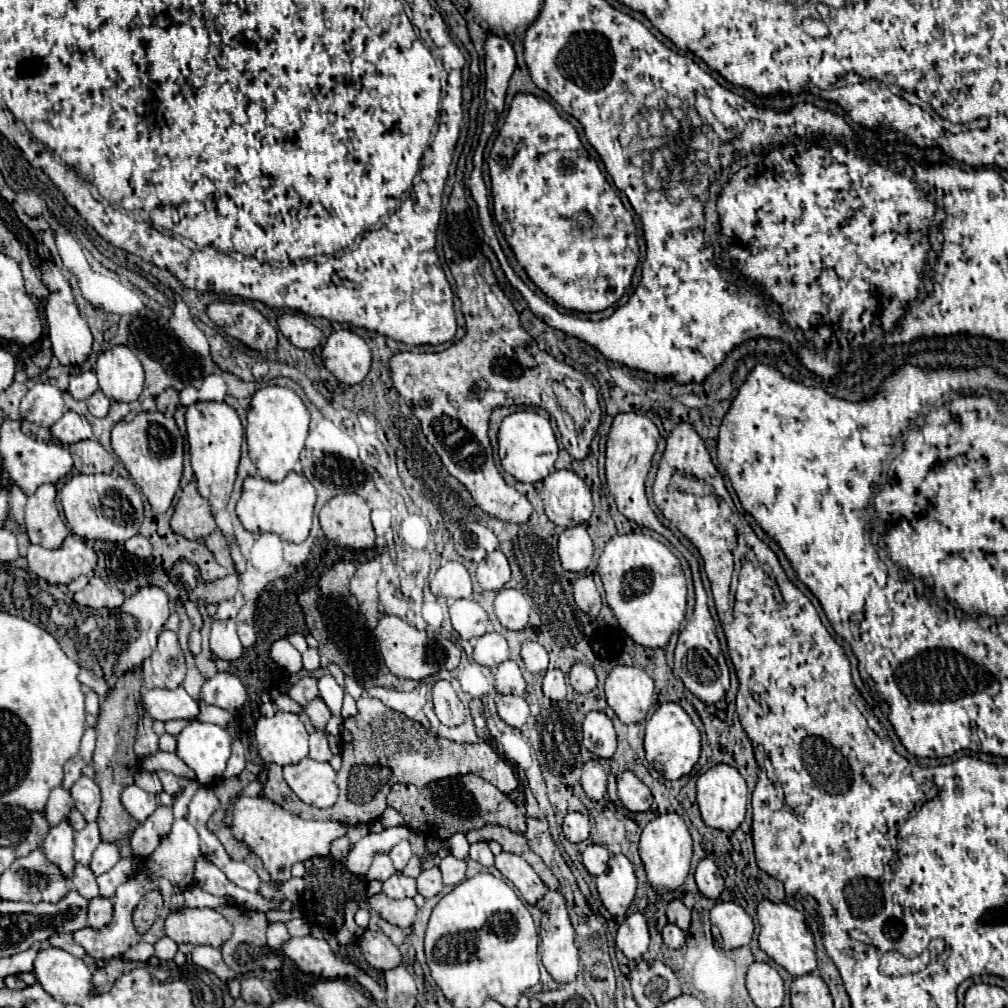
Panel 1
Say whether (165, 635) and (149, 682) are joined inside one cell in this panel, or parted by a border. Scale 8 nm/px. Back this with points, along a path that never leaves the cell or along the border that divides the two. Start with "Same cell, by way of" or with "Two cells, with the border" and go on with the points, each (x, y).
Same cell, by way of (158, 667), (158, 679)

